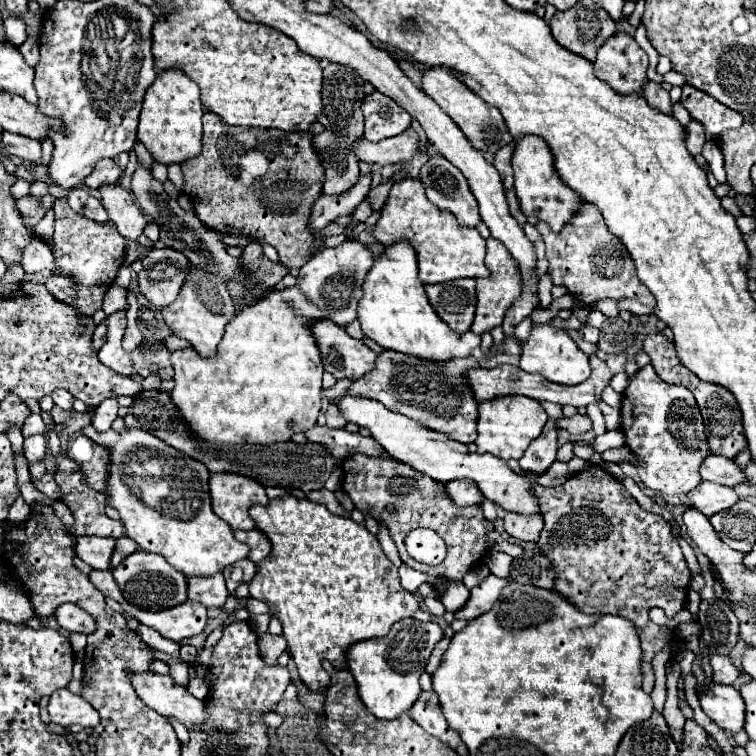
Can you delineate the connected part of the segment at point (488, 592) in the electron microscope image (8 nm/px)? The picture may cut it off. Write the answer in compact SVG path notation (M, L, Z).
M490 573L480 585L476 585L470 591L470 599L468 599L468 603L466 603L464 609L456 611L456 619L472 621L472 619L484 615L496 603L496 599L500 597L500 593L506 587L506 583L508 583L506 579L496 577L496 575Z

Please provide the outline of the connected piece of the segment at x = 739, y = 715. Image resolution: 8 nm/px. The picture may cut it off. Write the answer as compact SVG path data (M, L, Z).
M710 683L700 693L700 705L704 713L726 733L738 733L746 723L746 705L732 685Z

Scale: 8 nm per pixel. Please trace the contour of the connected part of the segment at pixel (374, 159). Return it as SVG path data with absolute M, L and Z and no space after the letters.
M412 127L392 139L382 139L378 143L368 141L366 137L360 137L356 141L356 157L360 161L376 165L408 161L416 151L418 151L418 135Z

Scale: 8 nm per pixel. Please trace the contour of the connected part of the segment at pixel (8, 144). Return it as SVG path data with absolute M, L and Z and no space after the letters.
M2 133L2 147L8 155L16 155L24 161L30 163L38 163L42 159L42 151L40 151L40 141L24 137L24 135L16 135L16 133Z

